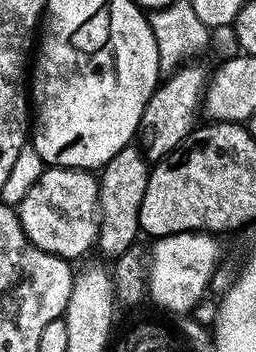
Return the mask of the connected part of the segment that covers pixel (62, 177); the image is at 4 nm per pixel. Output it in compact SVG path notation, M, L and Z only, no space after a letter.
M47 167L46 173L31 186L22 200L22 205L17 205L16 211L20 222L24 226L24 234L40 250L62 260L77 262L81 256L86 256L97 245L98 230L100 227L100 213L98 210L98 181L99 177L93 171L85 168L52 168Z

